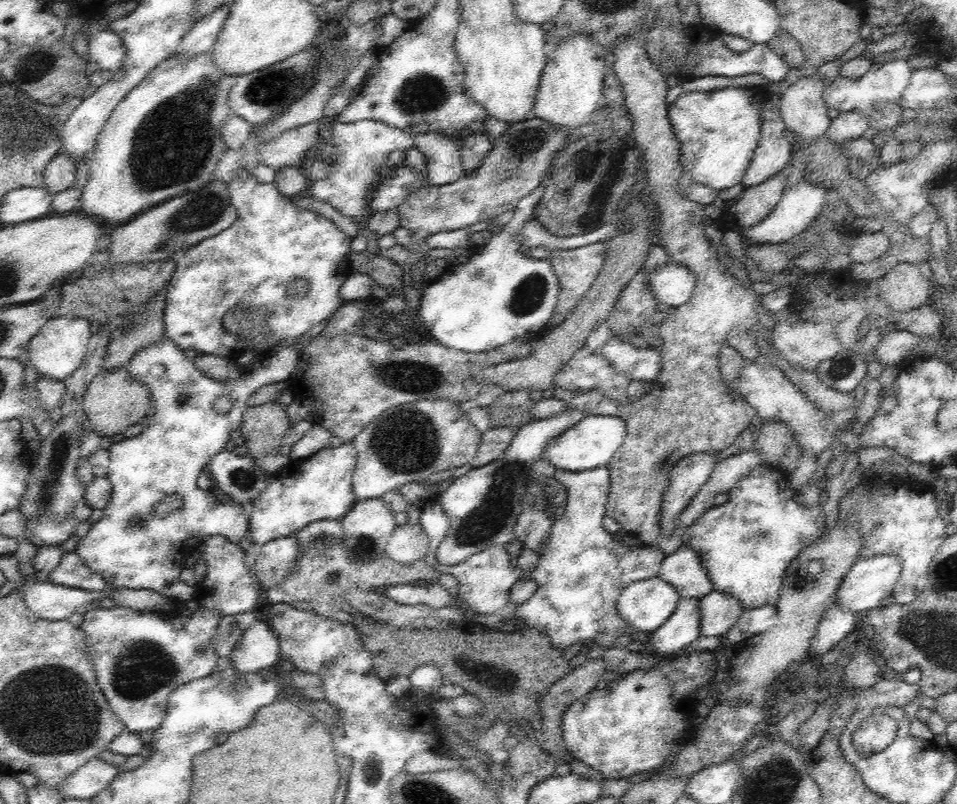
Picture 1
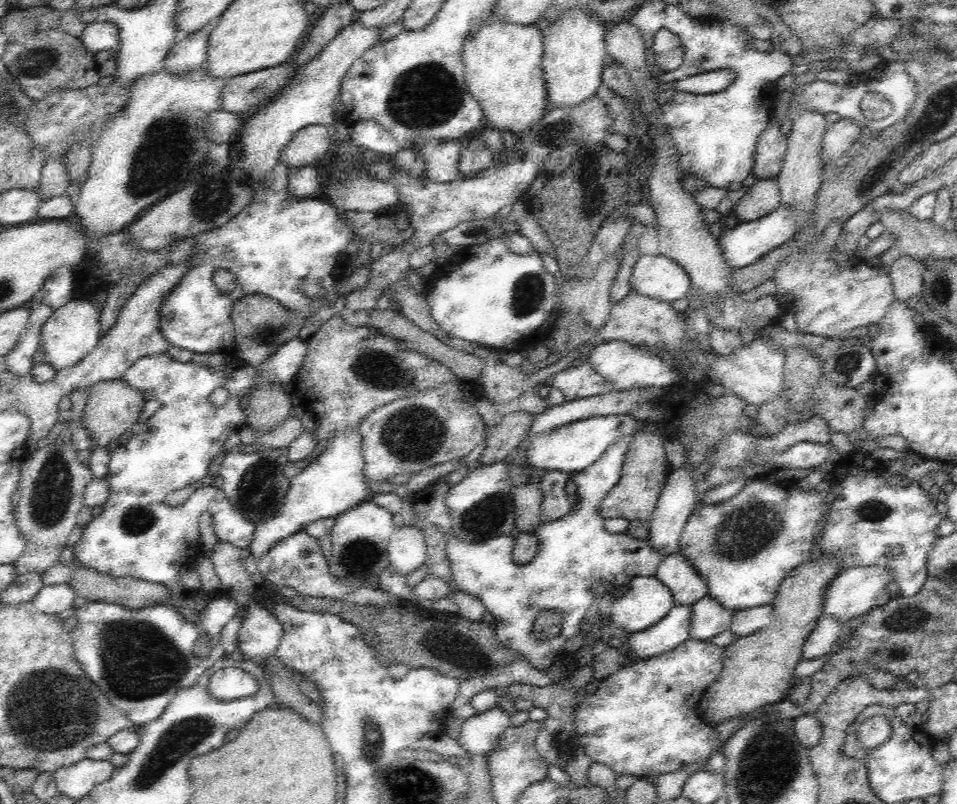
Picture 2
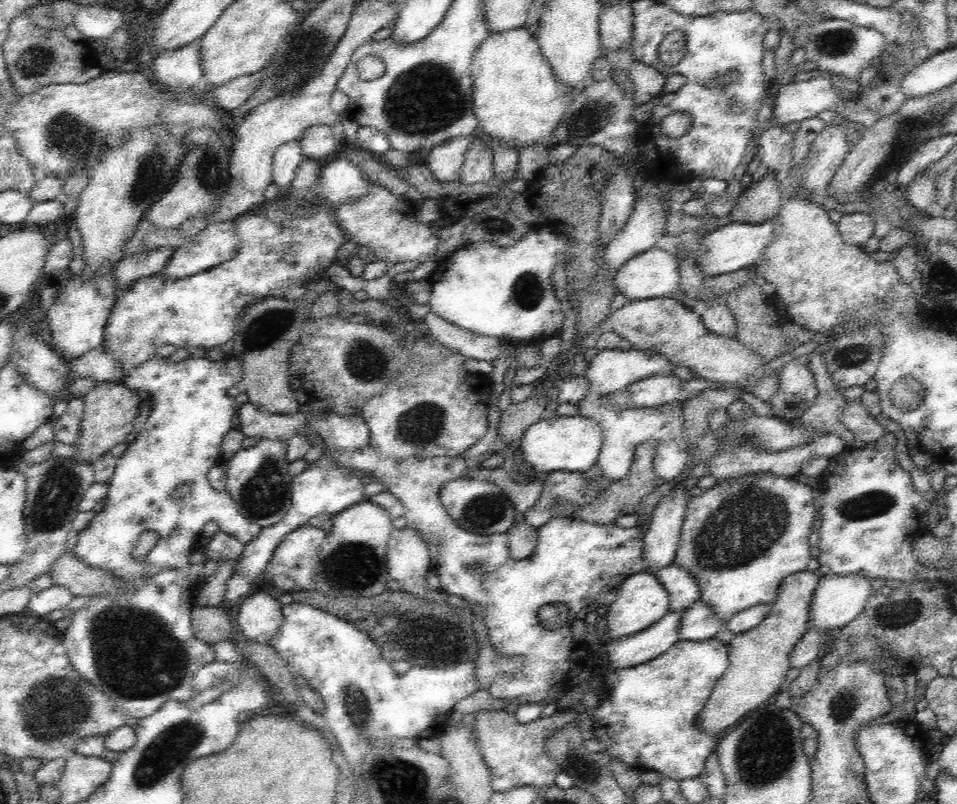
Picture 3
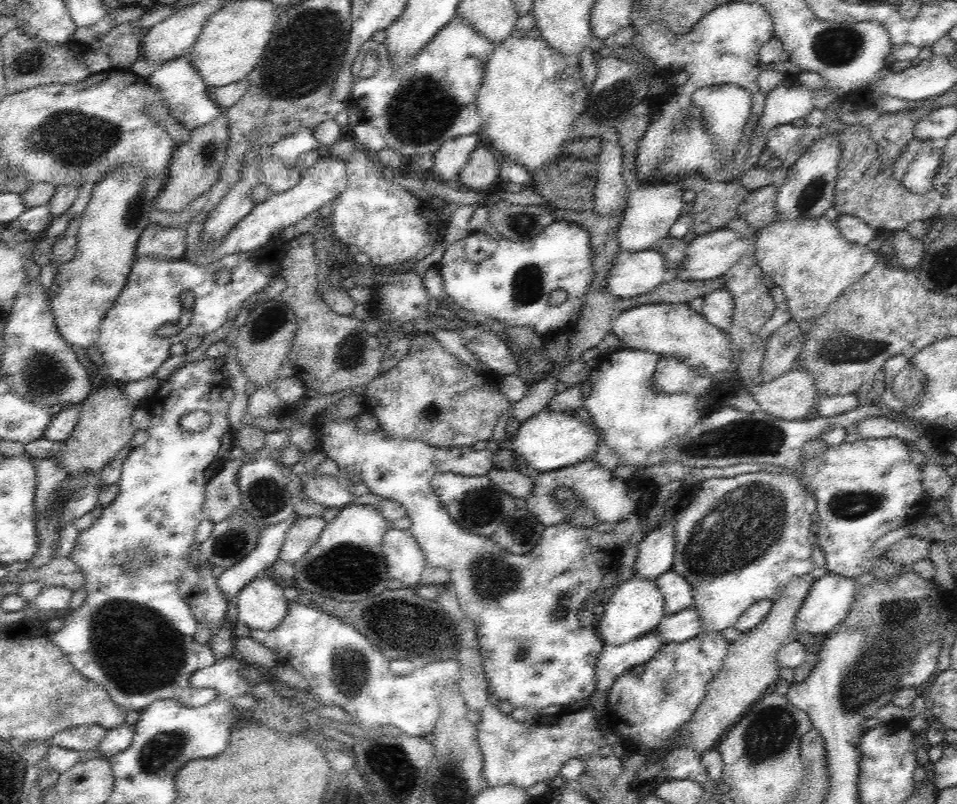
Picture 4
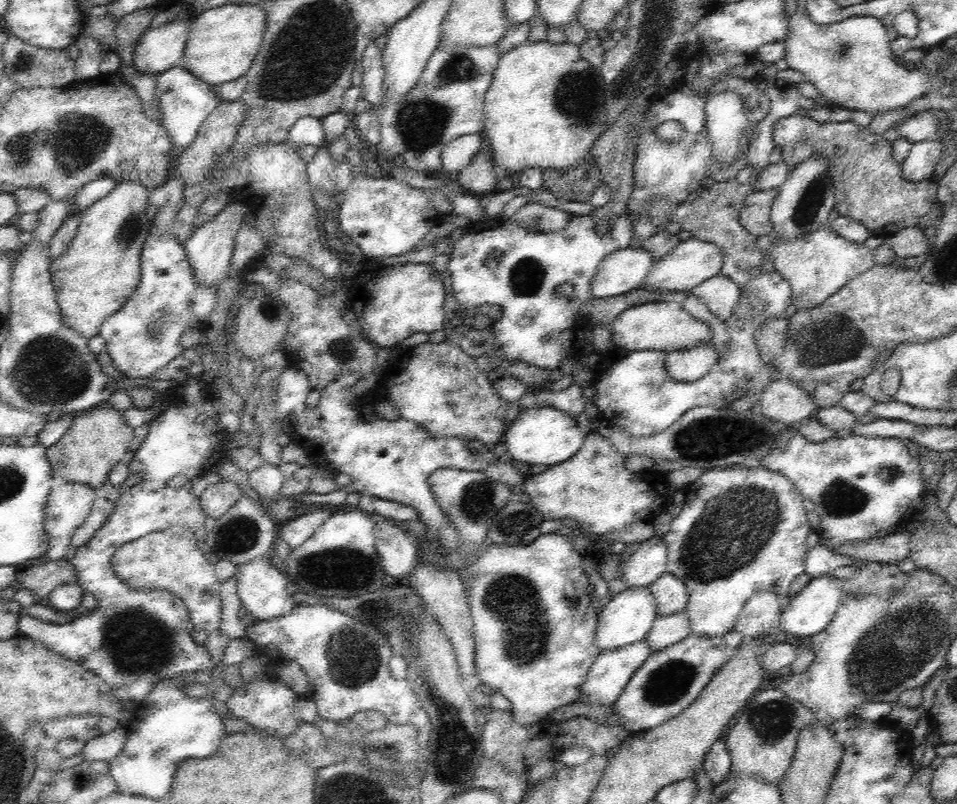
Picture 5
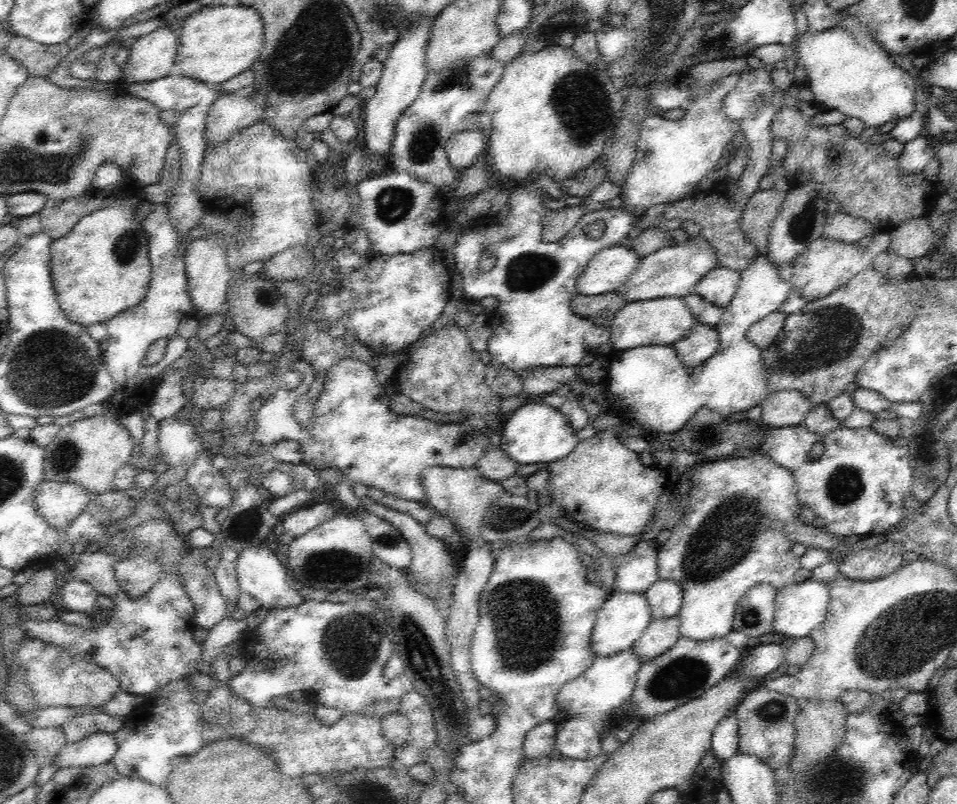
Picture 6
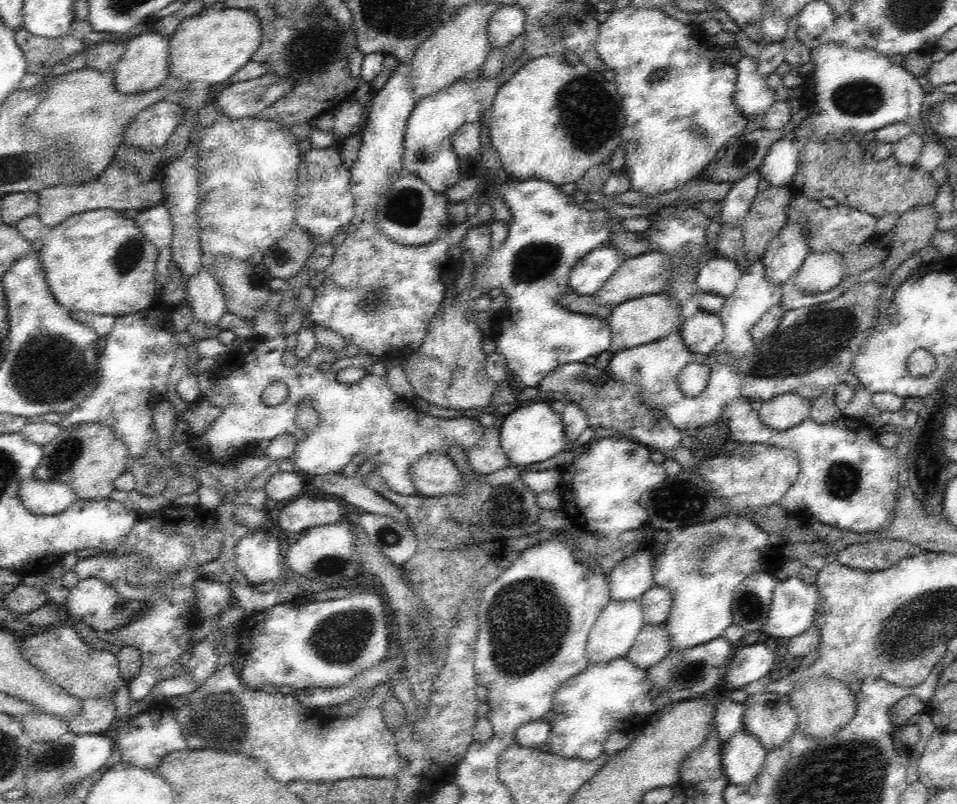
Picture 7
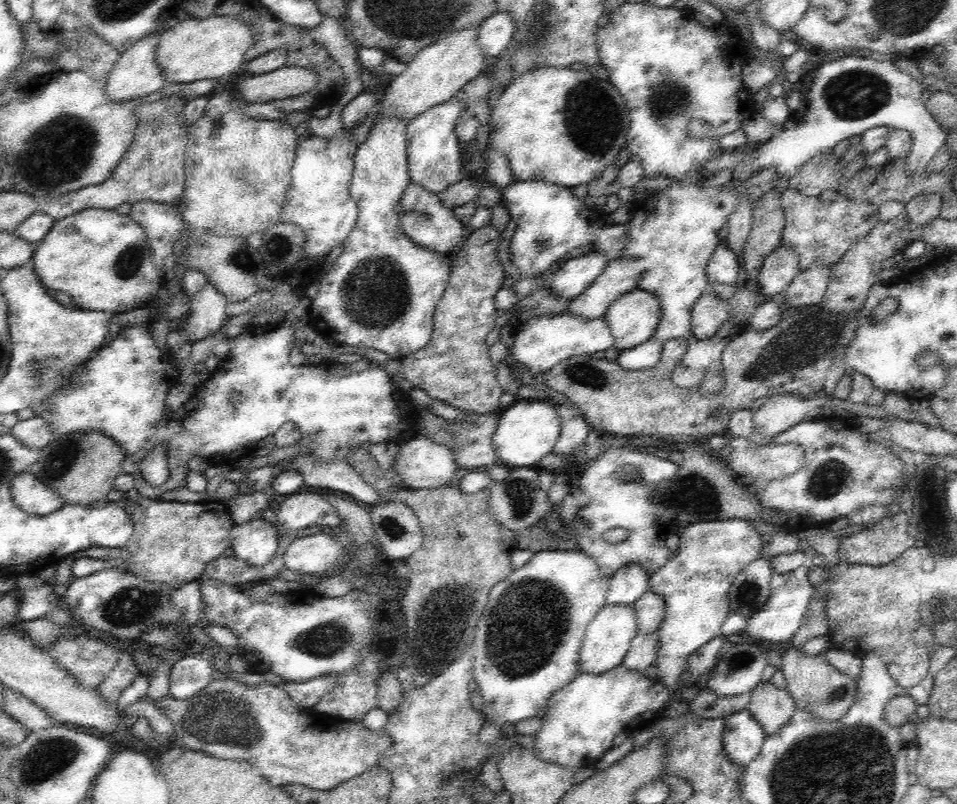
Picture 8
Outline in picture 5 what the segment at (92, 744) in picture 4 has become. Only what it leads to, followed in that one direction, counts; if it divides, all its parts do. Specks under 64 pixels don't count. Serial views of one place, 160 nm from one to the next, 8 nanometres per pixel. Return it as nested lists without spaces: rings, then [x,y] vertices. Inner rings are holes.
[[[92,714],[69,715],[50,720],[42,726],[42,733],[58,741],[62,738],[80,738],[87,741],[100,734],[112,732],[122,725],[119,718]]]

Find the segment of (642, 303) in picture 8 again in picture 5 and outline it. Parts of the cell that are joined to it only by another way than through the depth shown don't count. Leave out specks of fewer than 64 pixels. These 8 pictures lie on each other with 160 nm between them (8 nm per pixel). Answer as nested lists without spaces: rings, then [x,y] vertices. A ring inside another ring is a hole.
[[[651,301],[624,310],[614,319],[610,327],[615,348],[626,351],[662,350],[672,352],[682,348],[694,348],[698,344],[711,342],[712,329],[701,320],[696,320],[682,304],[671,302]]]

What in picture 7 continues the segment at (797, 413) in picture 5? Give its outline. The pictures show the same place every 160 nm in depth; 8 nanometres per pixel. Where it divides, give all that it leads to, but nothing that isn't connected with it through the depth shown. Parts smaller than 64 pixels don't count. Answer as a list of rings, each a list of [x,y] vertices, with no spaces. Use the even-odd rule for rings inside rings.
[[[786,393],[763,401],[758,414],[764,426],[775,431],[785,431],[806,420],[810,416],[811,406],[812,401],[807,398]]]

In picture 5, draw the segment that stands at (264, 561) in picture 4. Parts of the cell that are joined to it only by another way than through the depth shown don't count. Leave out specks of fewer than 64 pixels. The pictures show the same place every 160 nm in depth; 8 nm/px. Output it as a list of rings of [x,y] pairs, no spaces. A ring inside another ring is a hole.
[[[232,577],[221,583],[219,594],[222,603],[219,632],[228,640],[242,639],[248,626],[238,616],[243,604],[237,593],[236,579]]]

